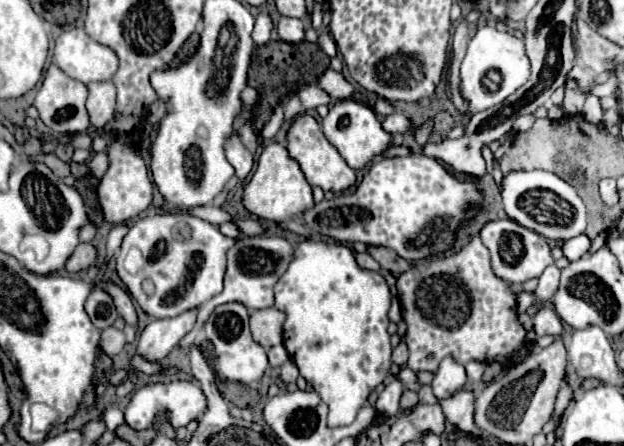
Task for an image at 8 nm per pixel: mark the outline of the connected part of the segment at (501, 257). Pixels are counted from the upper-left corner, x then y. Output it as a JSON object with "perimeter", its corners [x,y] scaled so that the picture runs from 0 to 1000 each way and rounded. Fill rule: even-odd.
{"perimeter":[[[803,489],[803,493],[784,493],[774,502],[771,520],[768,520],[774,547],[784,556],[787,565],[787,592],[790,592],[790,610],[806,623],[816,628],[822,637],[841,632],[848,623],[867,619],[867,610],[886,592],[883,565],[880,565],[880,547],[870,529],[864,529],[861,520],[851,520],[848,511],[838,511],[835,502],[825,502],[825,493],[819,489]]]}

